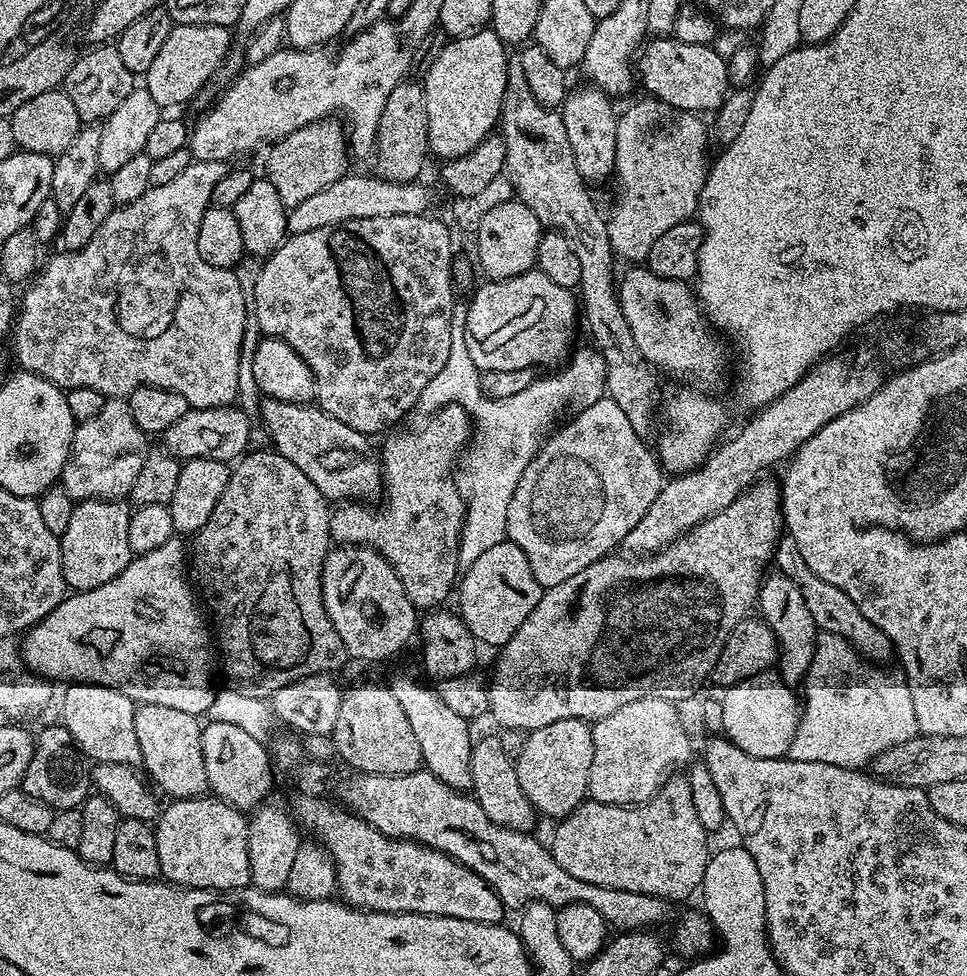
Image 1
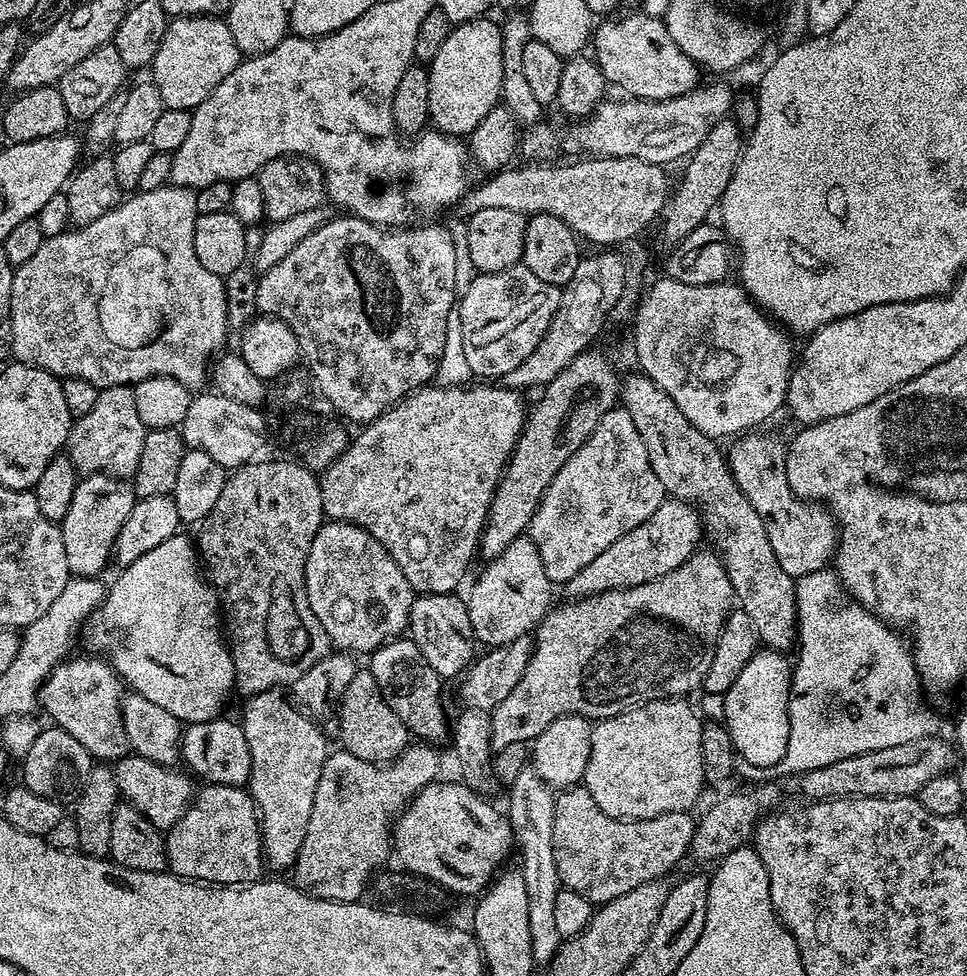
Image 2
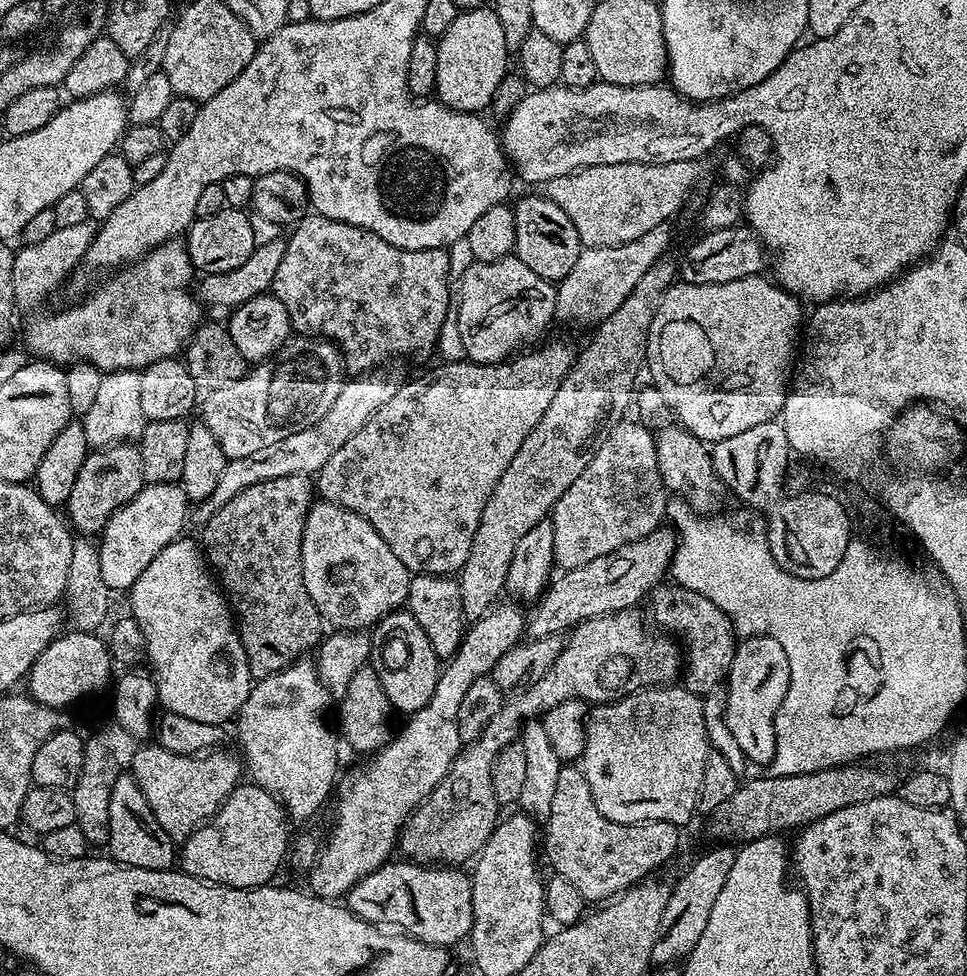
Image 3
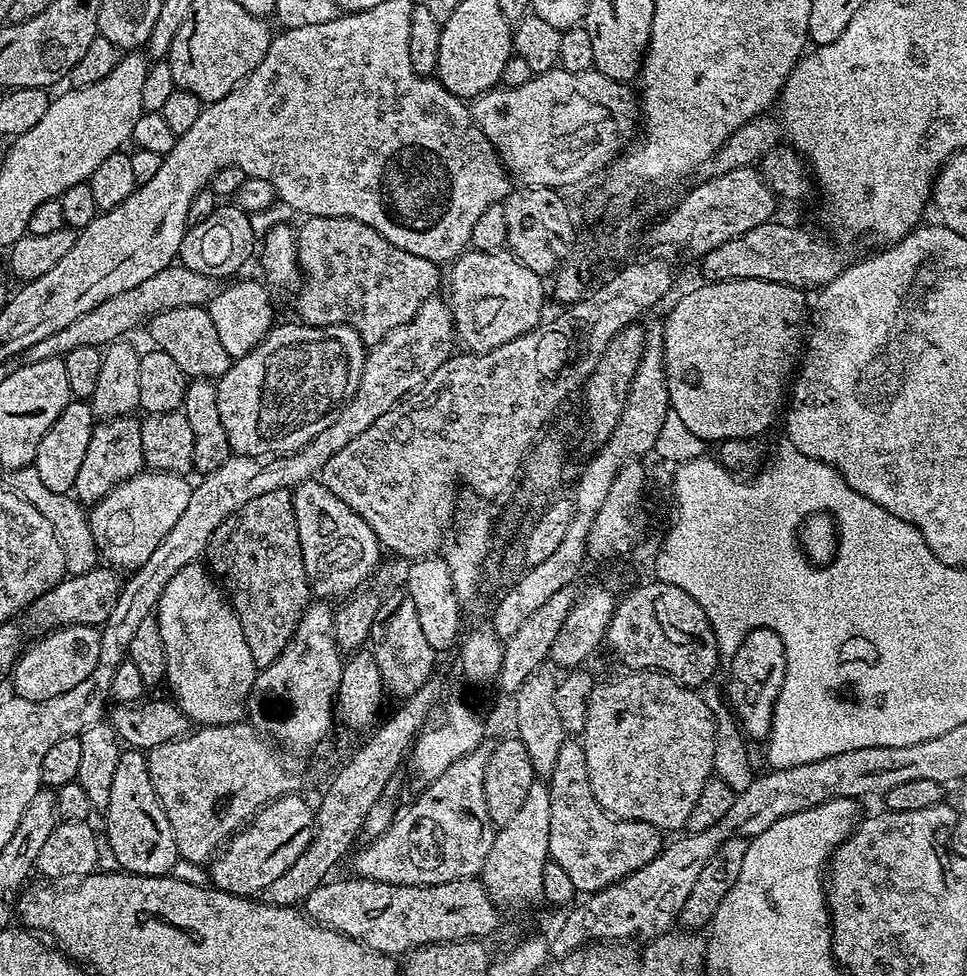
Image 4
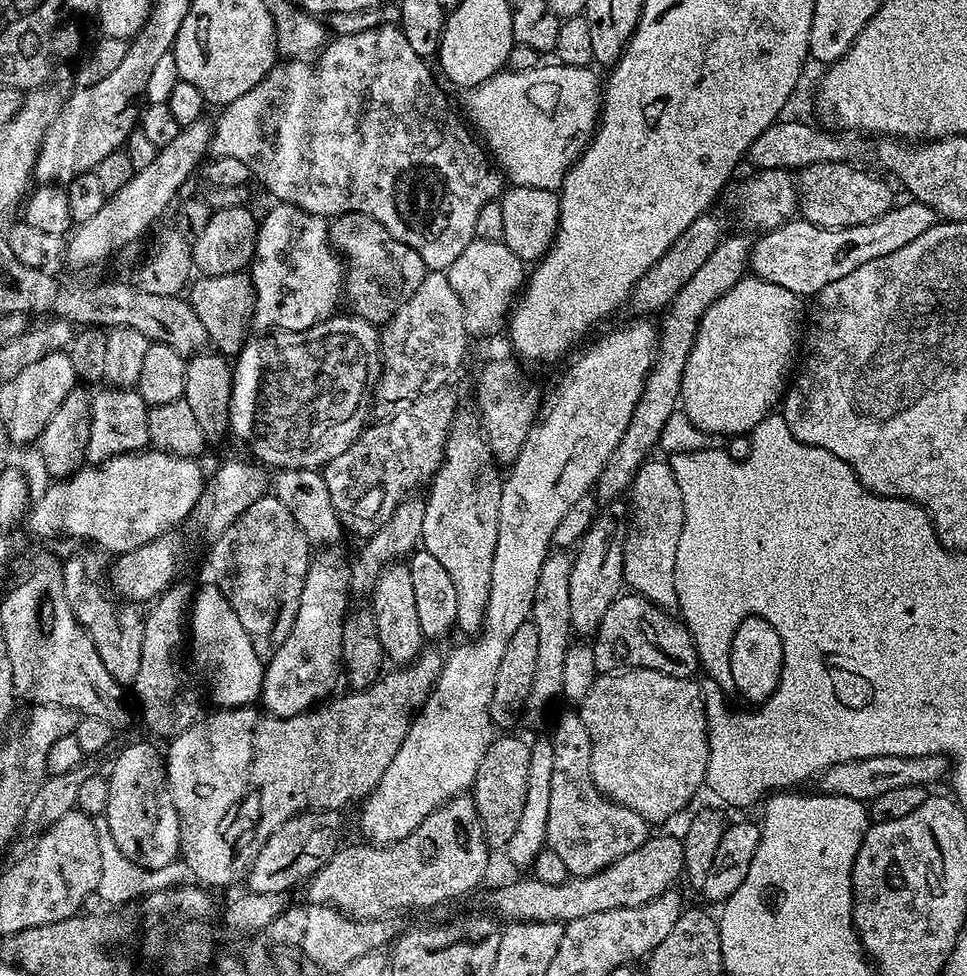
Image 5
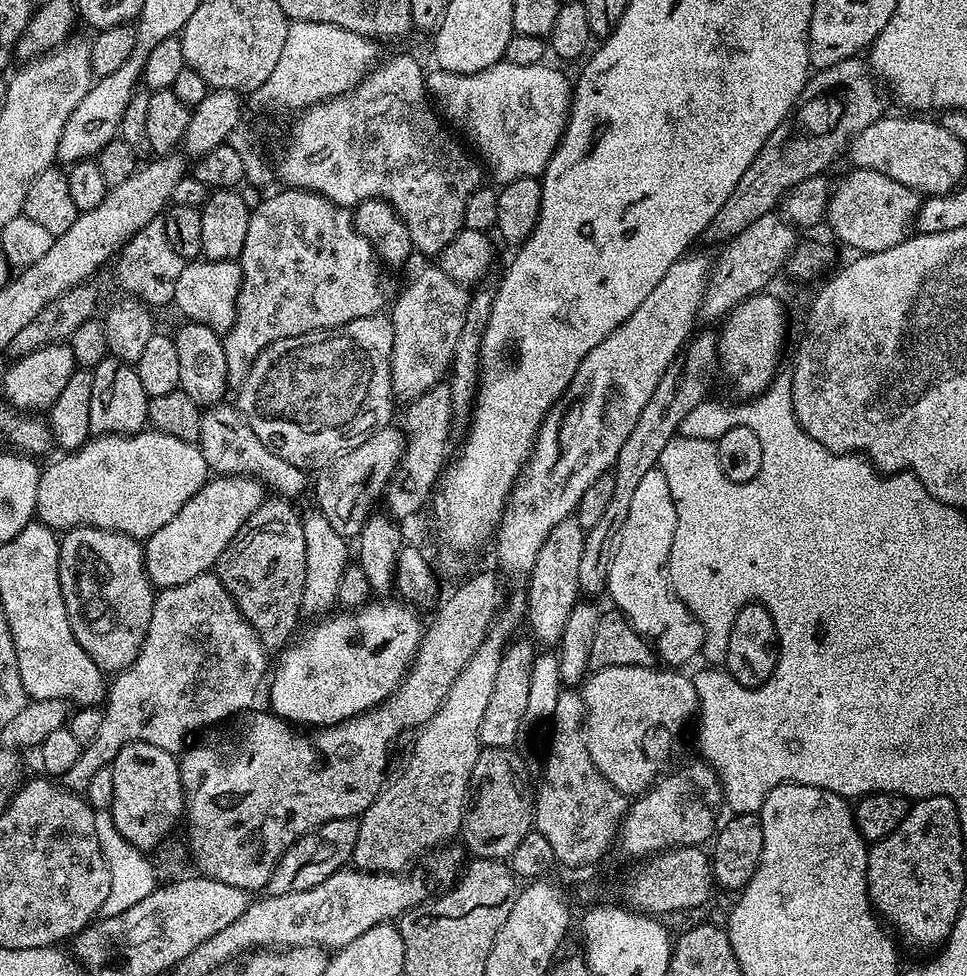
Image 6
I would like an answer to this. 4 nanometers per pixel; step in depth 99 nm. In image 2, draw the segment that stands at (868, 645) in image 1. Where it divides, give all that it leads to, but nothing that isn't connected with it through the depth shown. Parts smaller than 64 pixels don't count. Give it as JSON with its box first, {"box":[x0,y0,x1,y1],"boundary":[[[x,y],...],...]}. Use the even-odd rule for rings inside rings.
{"box":[726,430,838,578],"boundary":[[[764,430],[749,431],[731,441],[732,449],[727,449],[726,459],[732,470],[734,482],[738,482],[738,486],[742,490],[742,494],[746,494],[750,506],[754,506],[754,510],[758,510],[758,518],[762,518],[762,522],[766,526],[766,538],[770,538],[770,547],[774,549],[774,554],[782,565],[782,570],[786,570],[786,574],[790,574],[793,578],[819,573],[825,567],[825,565],[823,566],[824,552],[831,553],[836,546],[838,539],[836,521],[821,505],[810,500],[802,500],[794,494],[794,490],[790,490],[790,486],[786,482],[785,441],[783,439],[780,441],[778,437],[771,436],[768,432],[760,431]]]}

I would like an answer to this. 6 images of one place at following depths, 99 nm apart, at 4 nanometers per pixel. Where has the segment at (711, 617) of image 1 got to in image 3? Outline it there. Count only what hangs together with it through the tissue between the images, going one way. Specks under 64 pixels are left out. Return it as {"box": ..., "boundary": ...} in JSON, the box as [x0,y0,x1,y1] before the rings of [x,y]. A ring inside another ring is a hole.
{"box":[398,608,681,866],"boundary":[[[630,608],[606,612],[592,620],[581,620],[571,629],[554,666],[546,670],[541,680],[501,703],[498,714],[486,722],[482,734],[452,761],[452,769],[442,782],[409,816],[398,841],[403,857],[425,866],[458,866],[479,855],[502,816],[502,806],[494,798],[494,758],[506,746],[517,743],[529,720],[543,717],[558,702],[582,700],[589,706],[609,704],[643,688],[671,685],[675,681],[672,679],[681,675],[681,645],[671,635],[653,630],[646,620],[644,625],[638,613]]]}

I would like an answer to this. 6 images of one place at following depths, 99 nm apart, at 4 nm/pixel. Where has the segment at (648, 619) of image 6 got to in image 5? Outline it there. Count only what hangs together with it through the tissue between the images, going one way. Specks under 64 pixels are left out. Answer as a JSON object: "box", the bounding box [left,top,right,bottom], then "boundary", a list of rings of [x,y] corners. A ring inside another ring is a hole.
{"box":[624,459,684,610],"boundary":[[[656,459],[645,460],[632,479],[630,519],[624,537],[624,582],[635,595],[646,597],[659,608],[672,610],[677,607],[674,562],[678,538],[682,538],[684,529],[684,503],[671,463],[667,459]]]}

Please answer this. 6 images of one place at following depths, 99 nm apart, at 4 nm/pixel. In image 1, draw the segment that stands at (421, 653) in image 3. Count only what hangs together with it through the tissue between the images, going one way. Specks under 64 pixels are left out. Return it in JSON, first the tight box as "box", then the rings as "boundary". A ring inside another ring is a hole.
{"box":[387,676,474,790],"boundary":[[[396,676],[387,681],[388,687],[402,705],[410,727],[414,729],[414,738],[418,738],[418,750],[422,750],[423,767],[433,772],[446,786],[457,790],[468,790],[472,786],[470,772],[470,754],[474,743],[474,735],[469,721],[463,720],[459,714],[454,714],[442,698],[438,698],[433,687],[419,684],[412,676]]]}

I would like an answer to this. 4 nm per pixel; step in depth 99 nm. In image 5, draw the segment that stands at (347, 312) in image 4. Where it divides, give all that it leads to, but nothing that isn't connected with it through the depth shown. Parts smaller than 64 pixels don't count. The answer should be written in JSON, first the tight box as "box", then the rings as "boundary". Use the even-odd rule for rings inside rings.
{"box":[328,212,426,326],"boundary":[[[347,212],[335,217],[328,226],[328,243],[339,253],[346,265],[343,299],[348,299],[348,304],[352,307],[349,309],[363,320],[369,320],[377,326],[387,324],[392,315],[418,290],[418,286],[422,286],[426,275],[422,258],[417,252],[410,250],[406,242],[398,242],[398,238],[394,238],[394,234],[390,234],[390,230],[382,226],[382,222],[374,222],[374,218],[366,214]]]}

